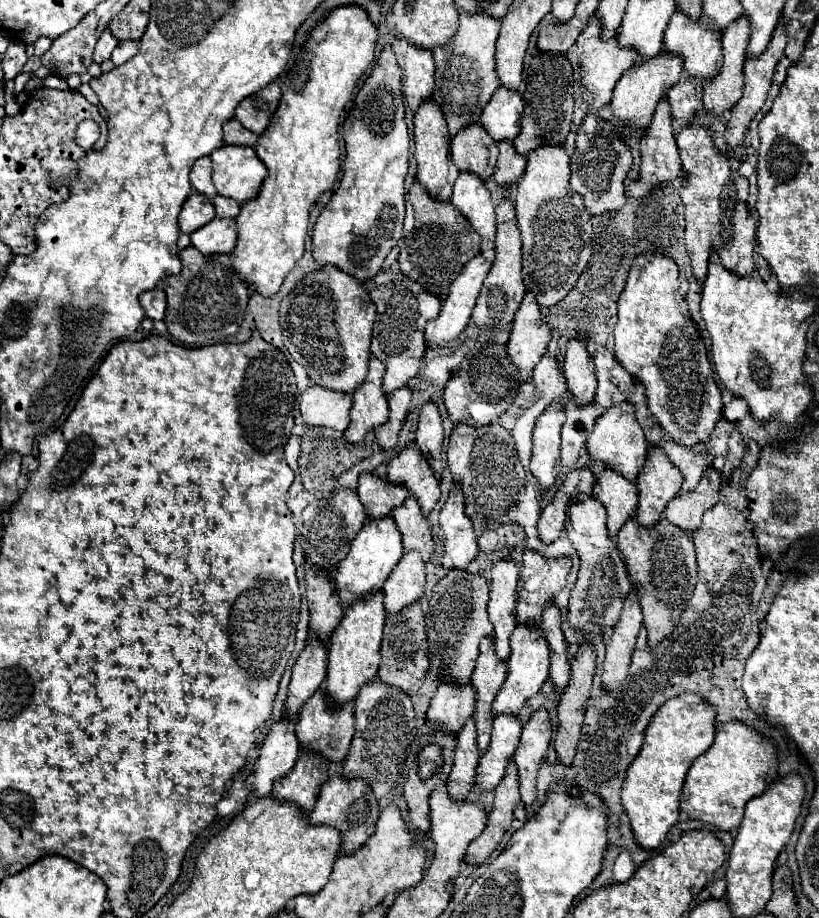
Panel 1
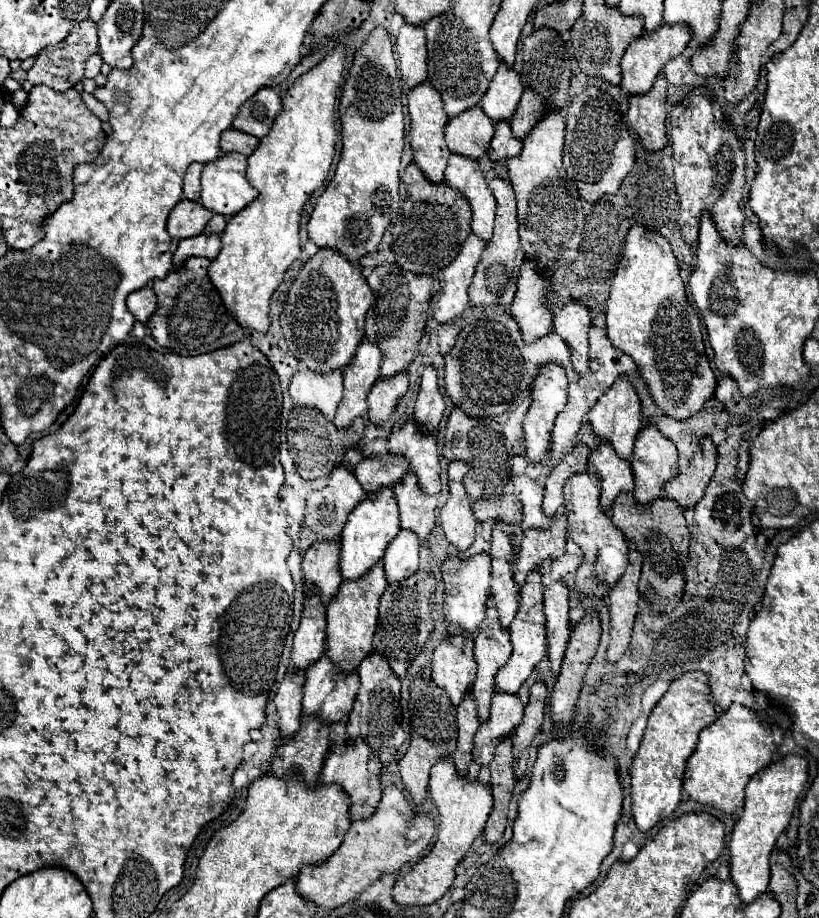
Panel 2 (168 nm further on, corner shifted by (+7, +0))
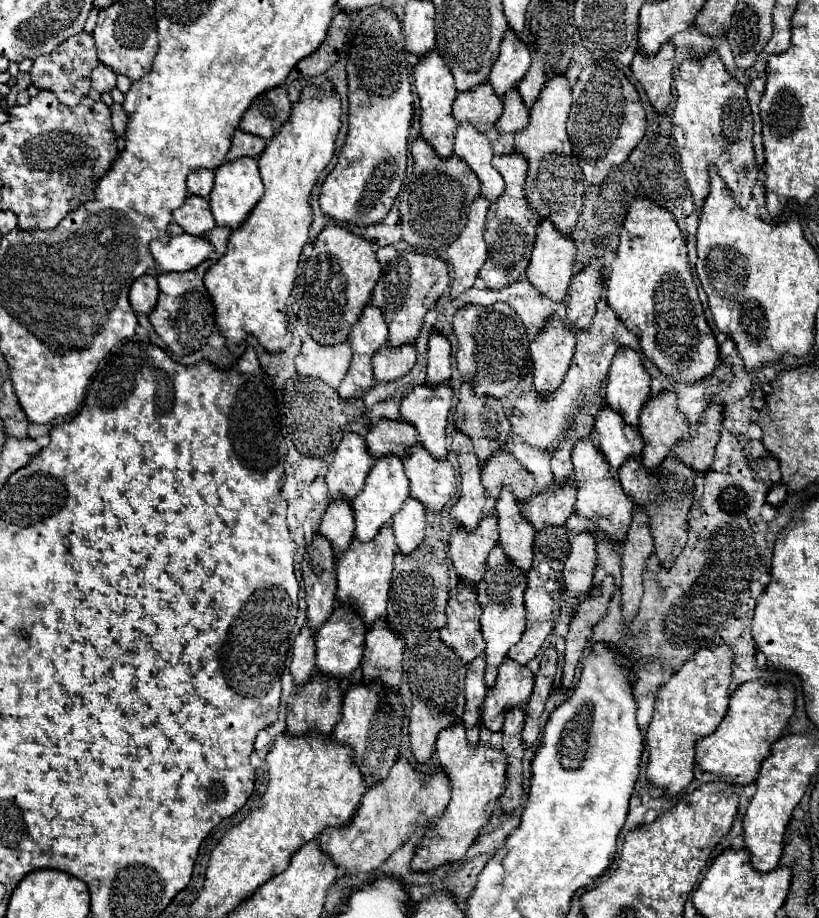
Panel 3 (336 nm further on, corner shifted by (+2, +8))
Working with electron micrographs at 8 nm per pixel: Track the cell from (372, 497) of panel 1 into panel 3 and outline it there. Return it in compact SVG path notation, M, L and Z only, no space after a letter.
M382 420L380 424L372 426L370 432L366 434L368 454L376 460L390 456L390 454L396 454L402 458L408 454L410 446L416 442L418 442L416 428L412 428L410 424L404 424L404 422Z

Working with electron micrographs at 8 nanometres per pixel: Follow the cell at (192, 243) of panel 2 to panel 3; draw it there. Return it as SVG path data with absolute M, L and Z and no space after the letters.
M180 234L170 242L152 242L150 250L158 262L158 272L186 272L204 262L214 250L204 236Z

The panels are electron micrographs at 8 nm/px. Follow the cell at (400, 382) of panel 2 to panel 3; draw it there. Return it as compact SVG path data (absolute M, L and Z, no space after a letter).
M404 344L404 348L388 348L384 346L376 352L374 360L374 382L386 384L406 376L416 364L416 348L412 344Z

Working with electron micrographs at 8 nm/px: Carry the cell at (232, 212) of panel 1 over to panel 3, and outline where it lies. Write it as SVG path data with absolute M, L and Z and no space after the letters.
M216 226L216 228L212 228L212 230L208 232L208 240L216 246L216 252L214 252L212 260L216 260L216 258L220 258L220 256L224 254L228 236L230 236L230 228L228 228L228 226Z

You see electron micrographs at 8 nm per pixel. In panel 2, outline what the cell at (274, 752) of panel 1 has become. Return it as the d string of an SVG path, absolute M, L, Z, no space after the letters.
M291 672L285 676L281 682L277 694L275 694L275 708L279 712L279 728L281 728L281 738L289 738L299 730L303 706L301 706L301 694L303 694L303 684L305 684L305 672Z

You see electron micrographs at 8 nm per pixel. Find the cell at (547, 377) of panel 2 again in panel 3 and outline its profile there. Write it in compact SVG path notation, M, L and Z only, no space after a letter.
M552 320L544 332L530 344L534 362L534 386L540 398L550 396L560 388L574 356L574 334L560 320Z

